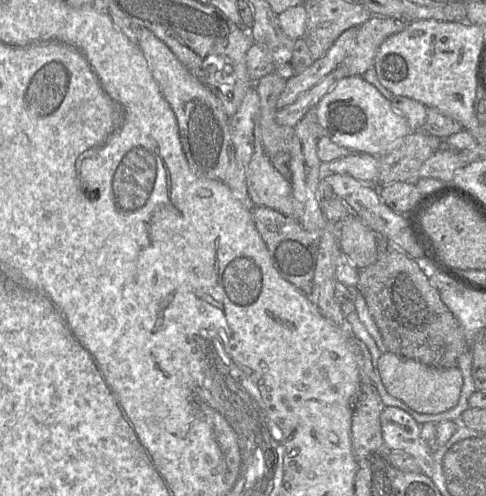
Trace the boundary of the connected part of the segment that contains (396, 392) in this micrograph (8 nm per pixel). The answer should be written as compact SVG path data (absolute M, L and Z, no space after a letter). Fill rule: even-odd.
M384 351L378 359L378 371L387 392L418 413L437 414L454 407L460 397L463 377L458 366L434 368L412 359Z

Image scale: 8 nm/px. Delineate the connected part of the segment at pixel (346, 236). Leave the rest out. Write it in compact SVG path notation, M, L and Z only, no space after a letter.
M350 211L341 222L339 247L357 269L364 269L377 261L378 235Z

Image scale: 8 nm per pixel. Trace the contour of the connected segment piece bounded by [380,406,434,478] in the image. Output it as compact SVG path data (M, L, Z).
M385 406L380 423L383 440L389 449L411 455L421 472L431 478L433 455L430 447L420 438L421 425L406 411L393 406Z

